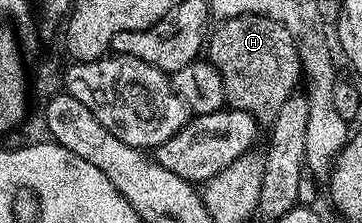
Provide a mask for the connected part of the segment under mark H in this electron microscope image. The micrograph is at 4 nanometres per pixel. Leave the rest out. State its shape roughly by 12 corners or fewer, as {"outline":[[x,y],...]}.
{"outline":[[265,16],[220,22],[205,51],[227,103],[274,120],[298,43]]}

